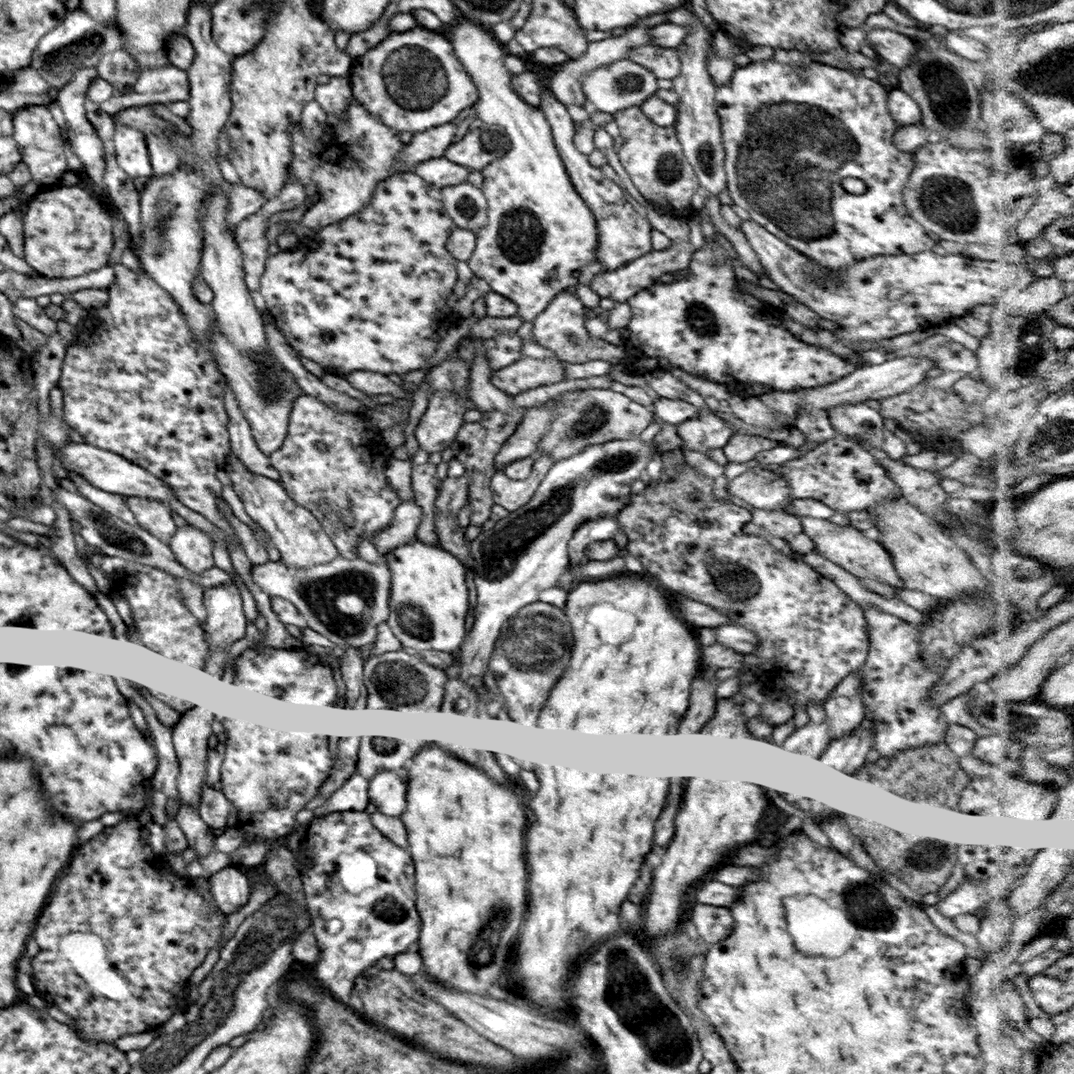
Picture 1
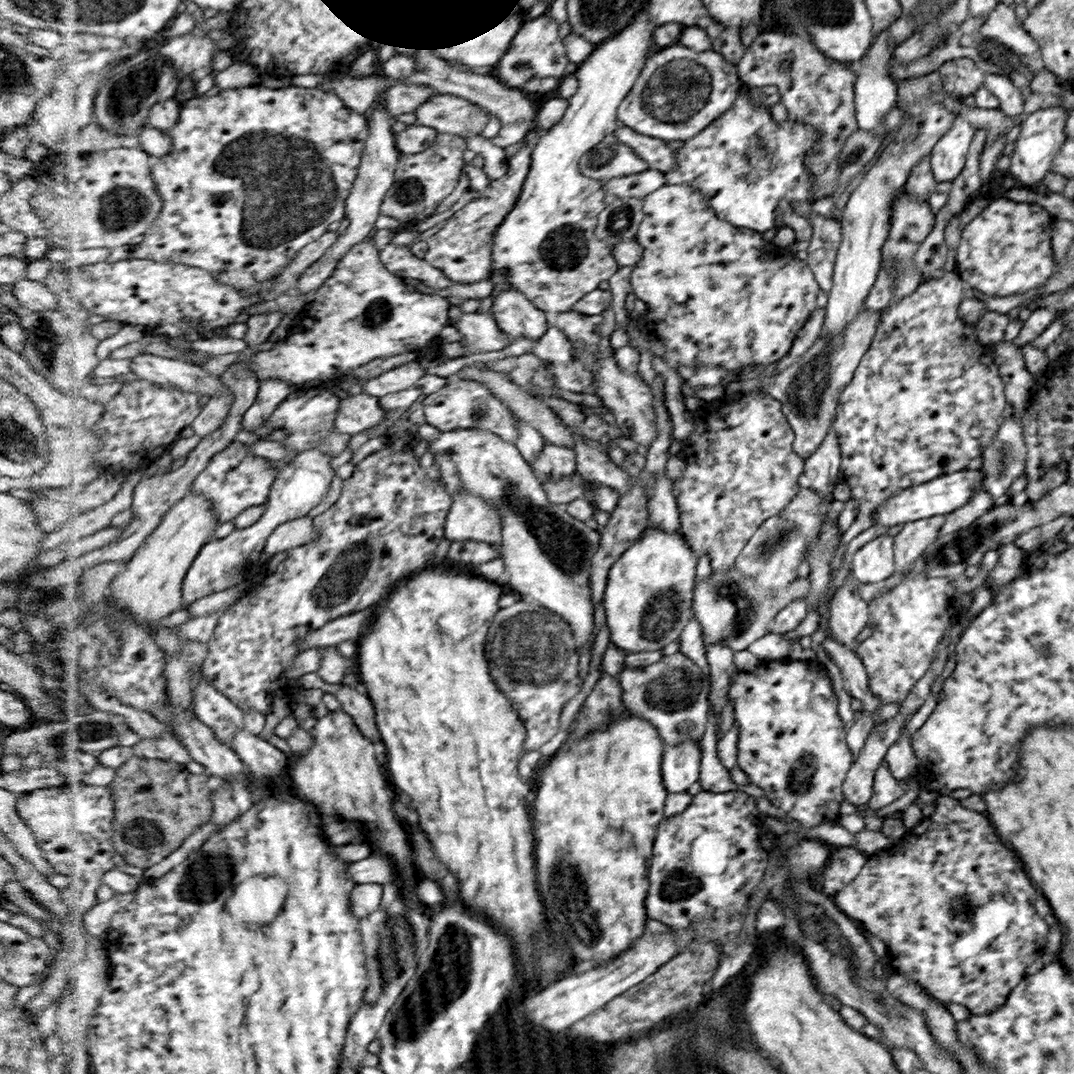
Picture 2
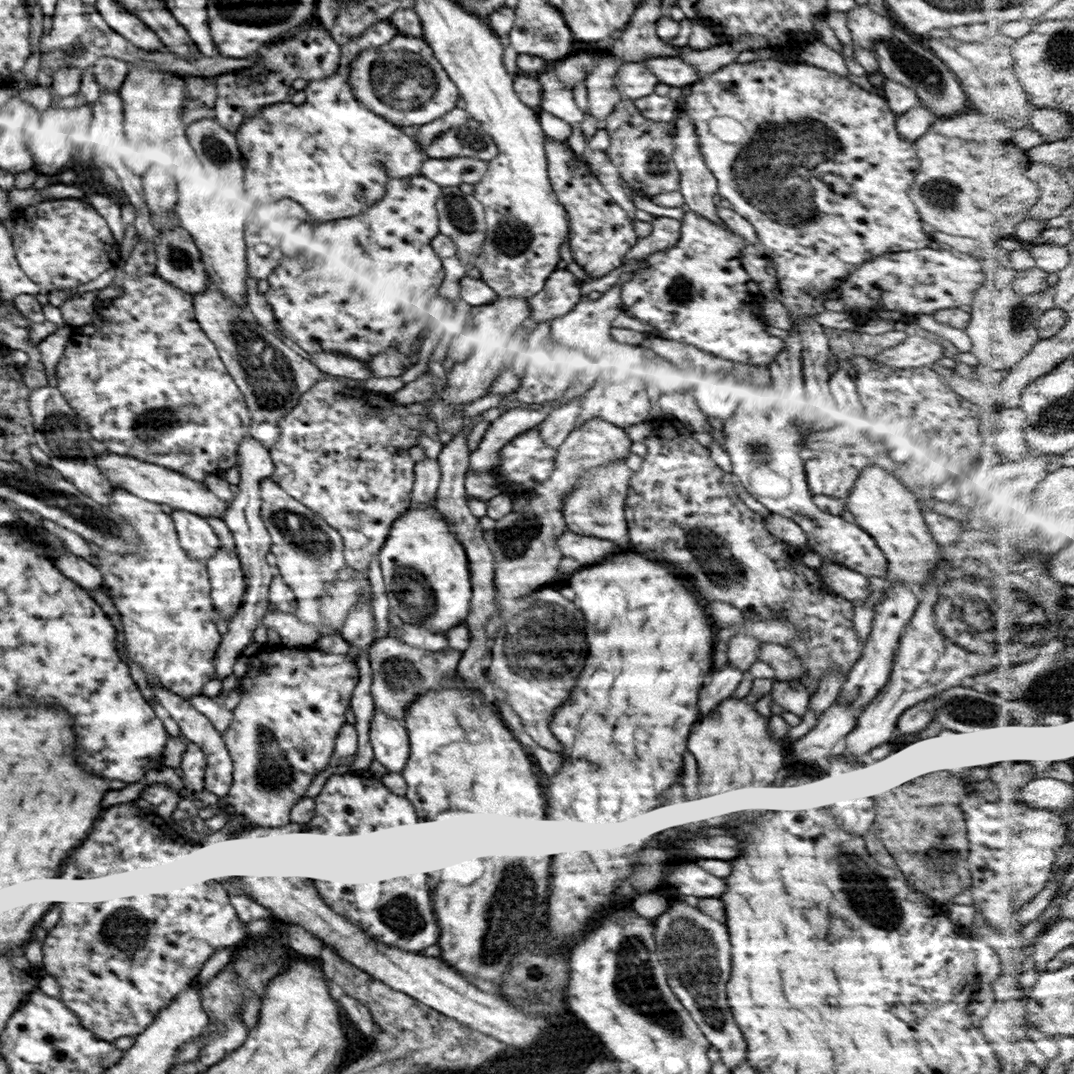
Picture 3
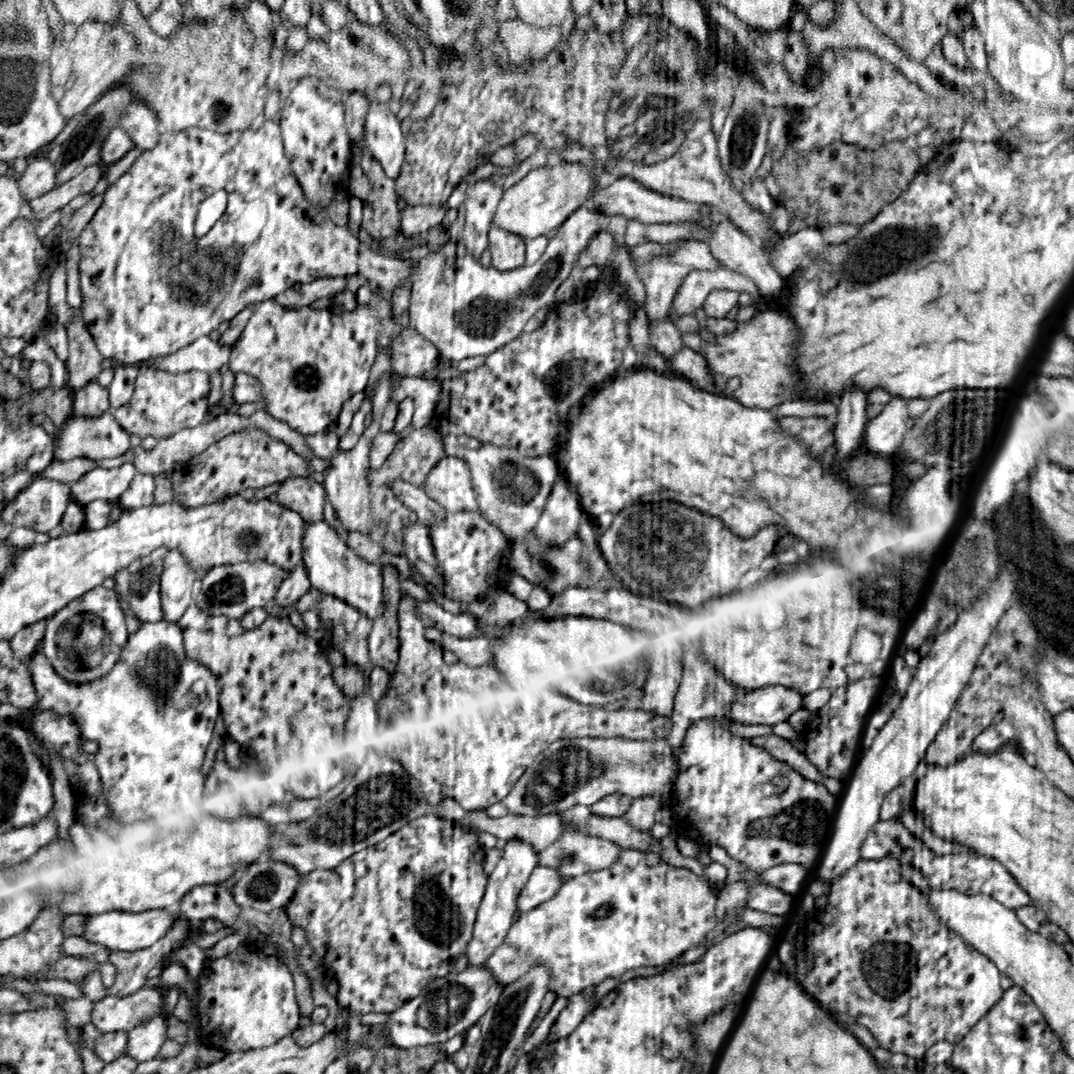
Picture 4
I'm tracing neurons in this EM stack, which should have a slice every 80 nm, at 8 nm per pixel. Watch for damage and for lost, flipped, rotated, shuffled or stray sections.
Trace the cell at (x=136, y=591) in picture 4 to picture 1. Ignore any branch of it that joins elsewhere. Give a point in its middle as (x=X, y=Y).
(x=478, y=149)

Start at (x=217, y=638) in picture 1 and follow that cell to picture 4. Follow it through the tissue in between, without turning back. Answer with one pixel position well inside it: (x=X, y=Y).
(x=576, y=851)

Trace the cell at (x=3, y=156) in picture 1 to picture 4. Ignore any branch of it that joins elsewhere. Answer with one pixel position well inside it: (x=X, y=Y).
(x=144, y=1041)

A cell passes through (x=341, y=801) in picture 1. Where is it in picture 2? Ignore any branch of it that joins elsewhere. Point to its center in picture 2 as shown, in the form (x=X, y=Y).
(x=714, y=778)

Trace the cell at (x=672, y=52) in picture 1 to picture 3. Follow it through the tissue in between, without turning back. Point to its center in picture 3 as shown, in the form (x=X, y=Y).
(x=671, y=71)

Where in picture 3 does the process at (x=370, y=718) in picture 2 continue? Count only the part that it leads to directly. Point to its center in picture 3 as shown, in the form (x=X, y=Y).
(x=724, y=684)

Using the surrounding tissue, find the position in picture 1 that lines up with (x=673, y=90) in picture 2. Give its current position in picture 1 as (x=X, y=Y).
(x=418, y=76)

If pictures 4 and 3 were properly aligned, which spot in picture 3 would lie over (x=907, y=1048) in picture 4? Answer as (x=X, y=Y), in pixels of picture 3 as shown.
(x=48, y=950)

